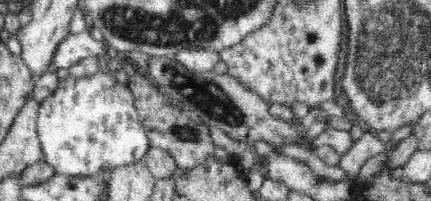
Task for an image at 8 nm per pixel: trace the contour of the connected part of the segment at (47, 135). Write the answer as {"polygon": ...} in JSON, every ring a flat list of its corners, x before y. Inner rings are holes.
{"polygon":[[102,71,87,77,70,76,66,81,60,82,57,90,40,104,37,128,43,144,43,159,55,171,68,175,82,171,101,172,107,166,114,168,140,160,149,147,144,126,138,120,135,97,131,89,120,84,115,76]]}

